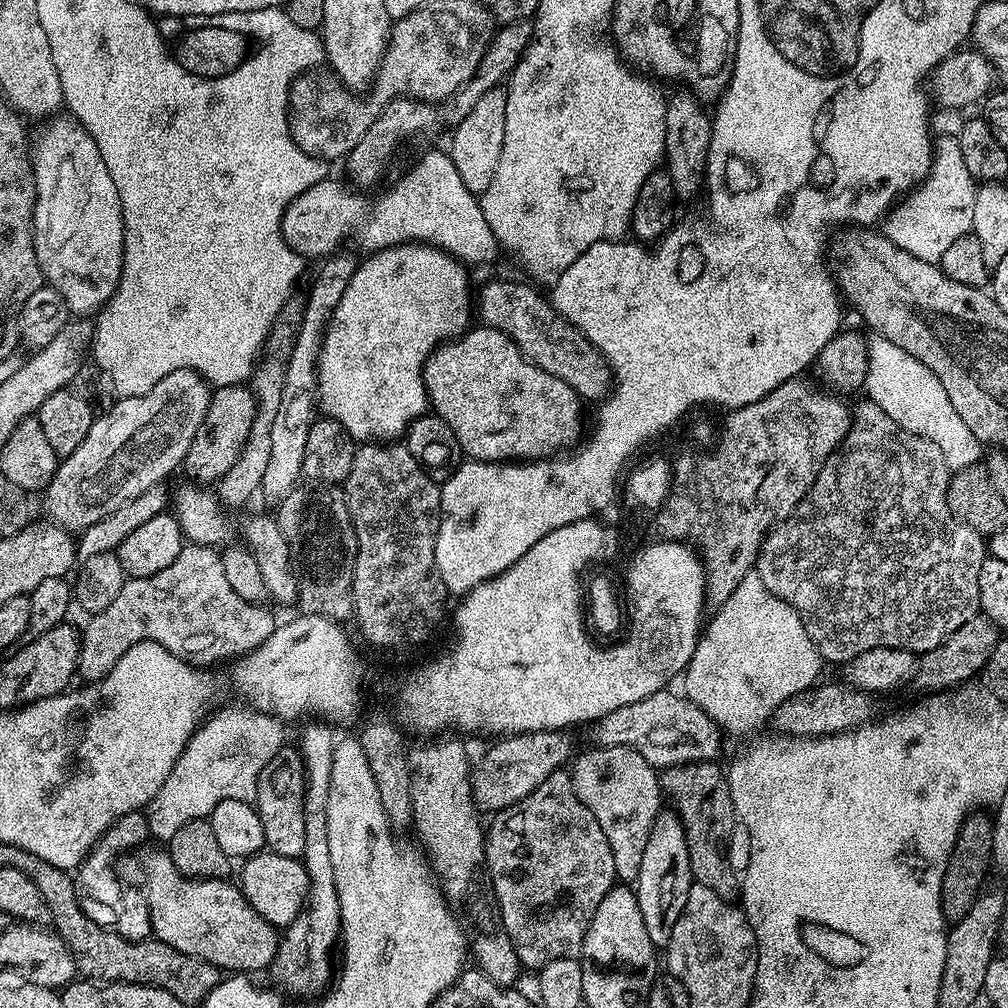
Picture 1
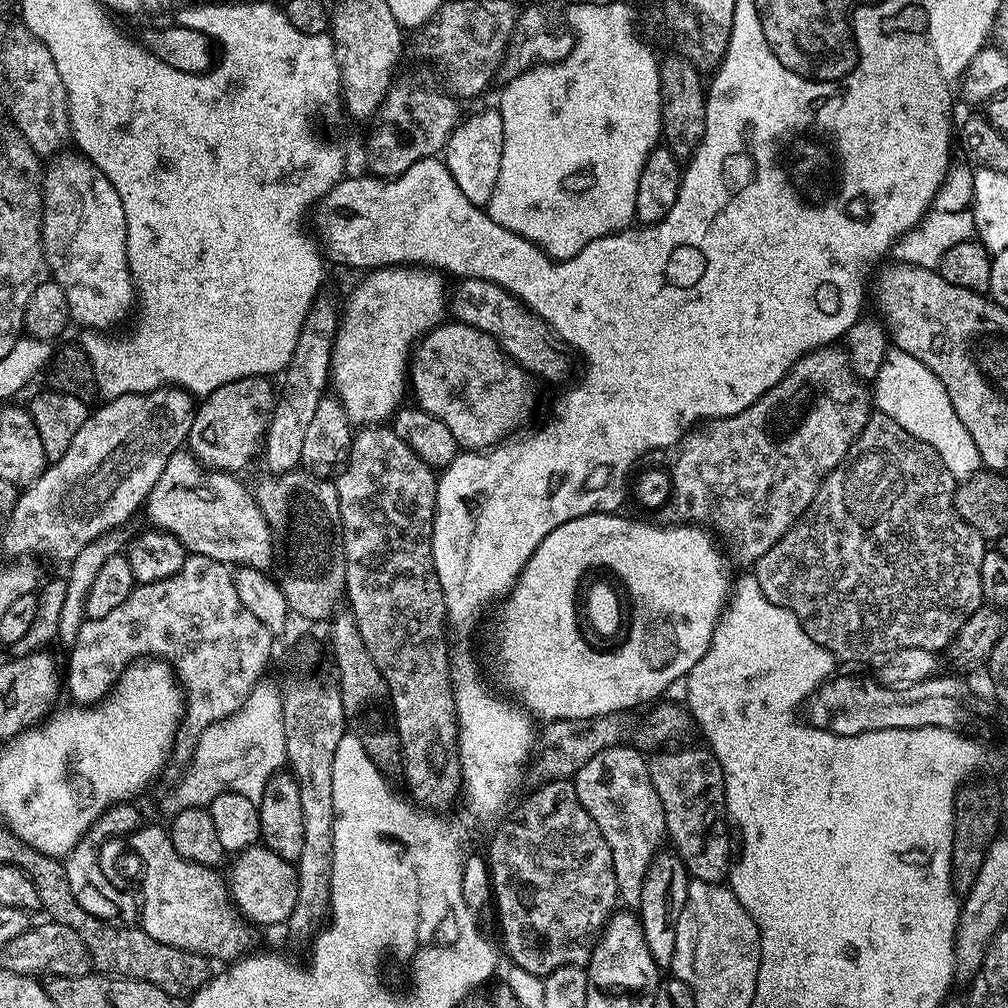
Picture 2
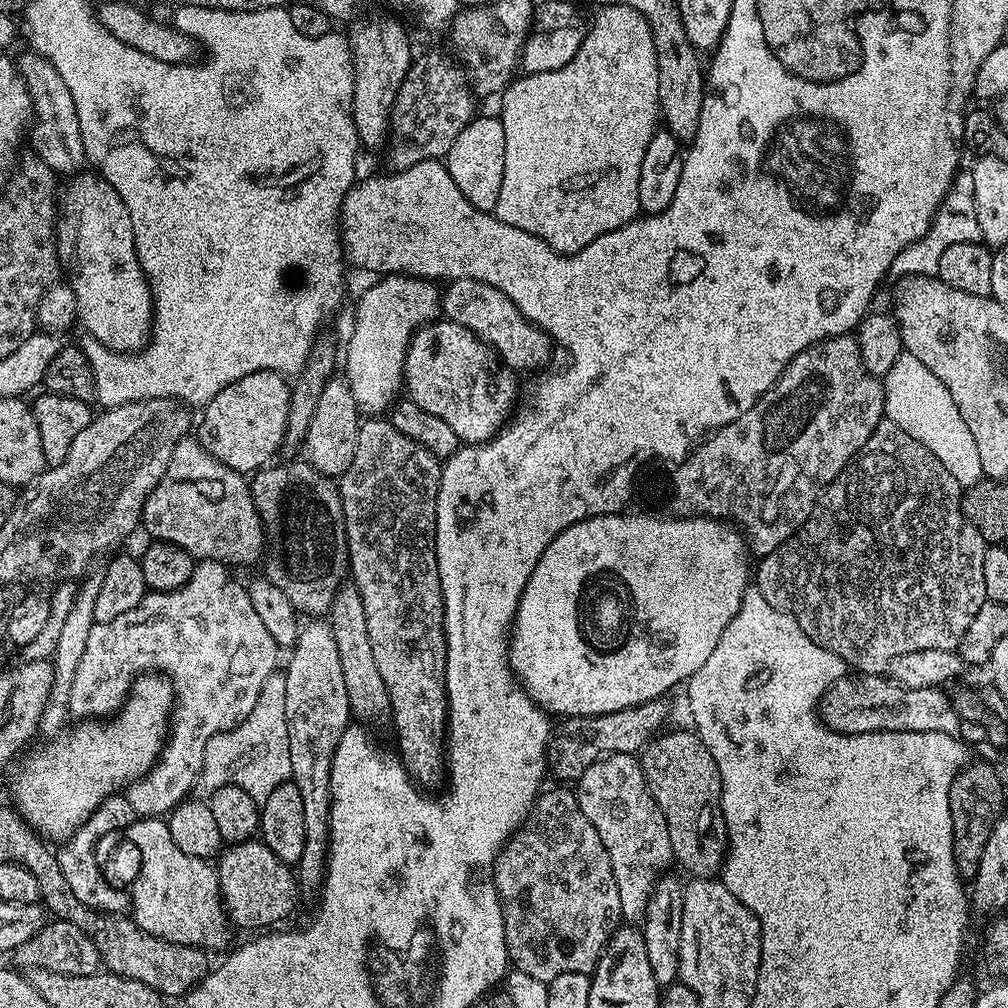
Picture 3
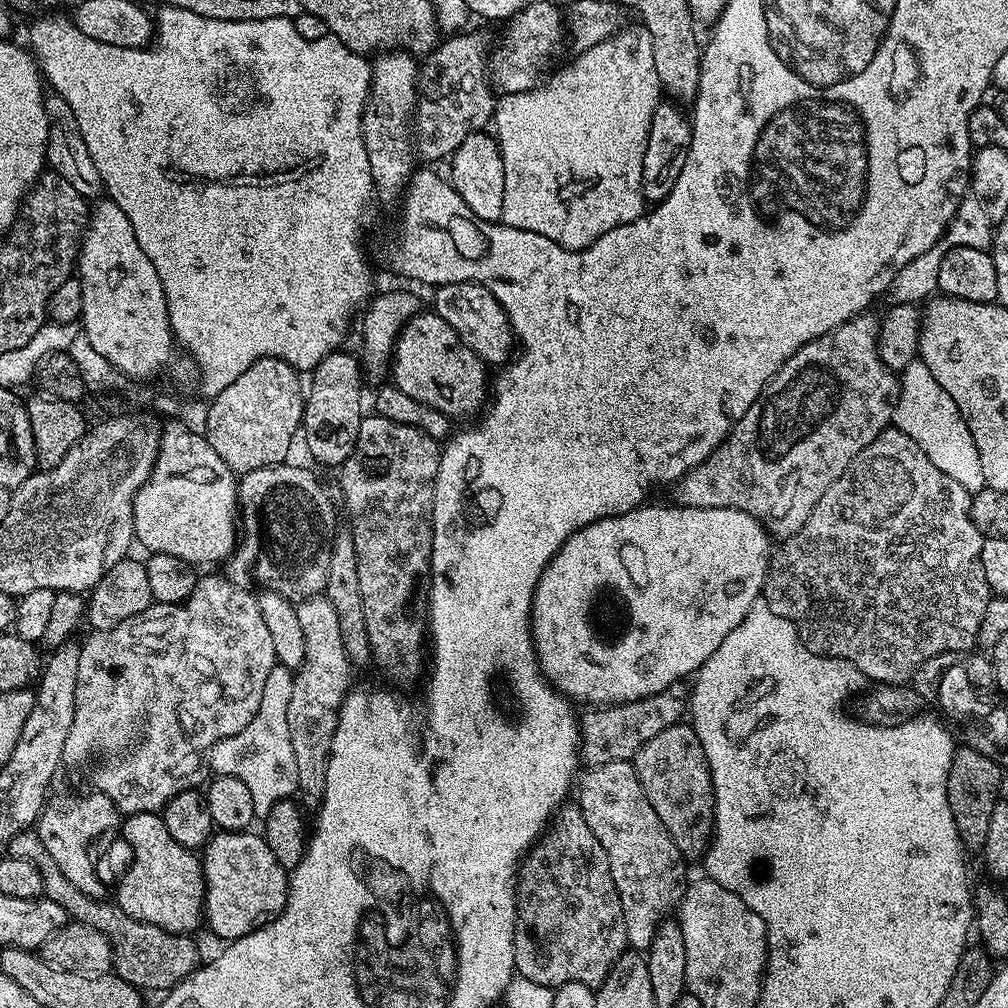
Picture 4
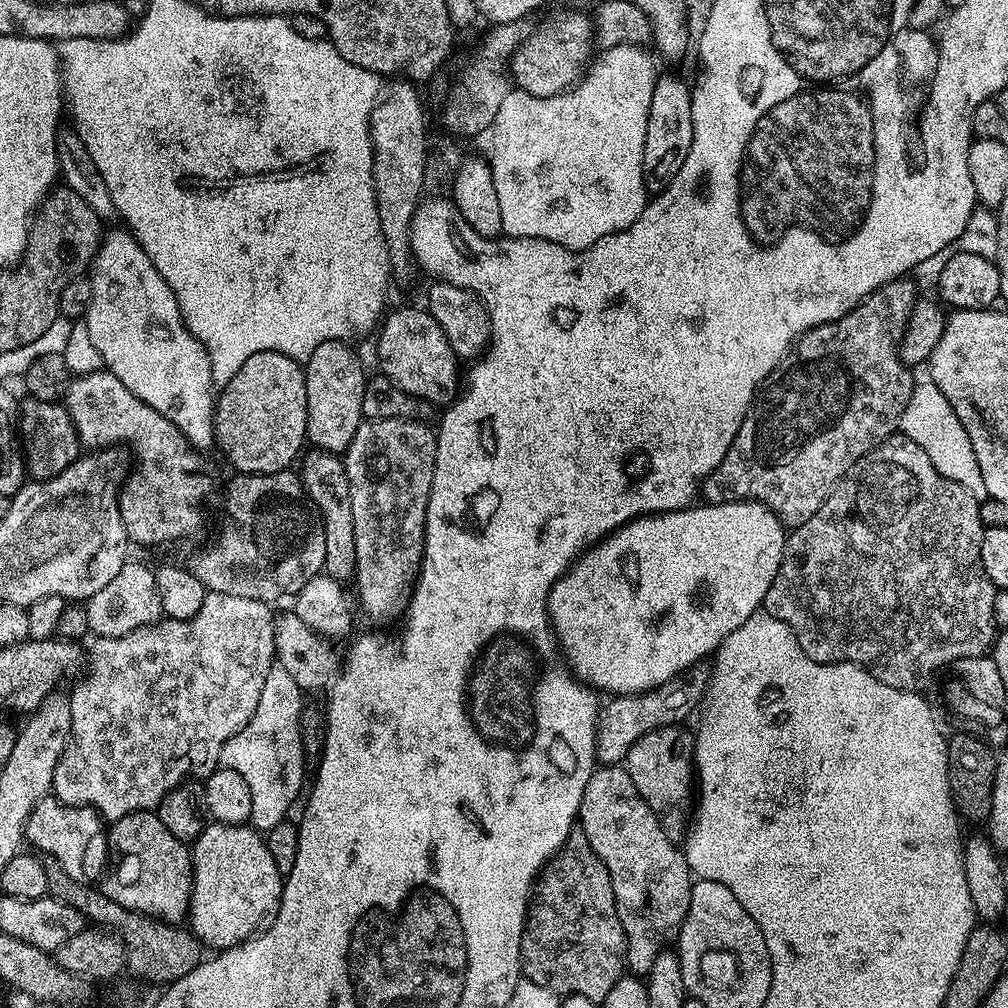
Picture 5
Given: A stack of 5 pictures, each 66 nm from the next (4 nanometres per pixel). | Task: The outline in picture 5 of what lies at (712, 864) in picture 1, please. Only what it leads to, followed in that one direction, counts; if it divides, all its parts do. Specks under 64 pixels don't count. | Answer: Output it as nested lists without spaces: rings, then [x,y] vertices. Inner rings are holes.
[[[673,726],[650,730],[650,734],[642,734],[642,738],[630,746],[622,761],[622,767],[630,774],[634,786],[638,786],[638,794],[642,794],[642,798],[658,814],[663,813],[663,808],[676,808],[688,799],[691,801],[694,796],[694,736],[686,729],[684,726]]]

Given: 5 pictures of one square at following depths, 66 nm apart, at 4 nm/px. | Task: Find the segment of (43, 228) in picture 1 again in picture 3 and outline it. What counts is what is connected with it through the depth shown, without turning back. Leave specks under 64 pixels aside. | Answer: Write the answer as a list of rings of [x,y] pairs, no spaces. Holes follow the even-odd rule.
[[[84,170],[73,180],[76,180],[73,184],[65,188],[63,185],[58,196],[54,239],[56,258],[67,273],[66,283],[74,290],[79,327],[84,327],[87,335],[98,338],[98,342],[110,350],[135,354],[148,343],[152,334],[152,287],[138,262],[130,210],[126,210],[126,202],[118,198],[118,190],[114,190],[103,176]]]

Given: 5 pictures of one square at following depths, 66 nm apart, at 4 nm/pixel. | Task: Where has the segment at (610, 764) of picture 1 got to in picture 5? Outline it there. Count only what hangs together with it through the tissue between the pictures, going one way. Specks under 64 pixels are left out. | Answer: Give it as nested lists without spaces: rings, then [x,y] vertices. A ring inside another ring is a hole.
[[[597,767],[590,782],[586,782],[578,828],[610,874],[616,913],[628,944],[626,968],[632,974],[648,973],[654,958],[677,939],[680,923],[690,910],[694,877],[688,871],[683,851],[664,833],[660,819],[638,794],[638,786],[634,786],[624,767]]]

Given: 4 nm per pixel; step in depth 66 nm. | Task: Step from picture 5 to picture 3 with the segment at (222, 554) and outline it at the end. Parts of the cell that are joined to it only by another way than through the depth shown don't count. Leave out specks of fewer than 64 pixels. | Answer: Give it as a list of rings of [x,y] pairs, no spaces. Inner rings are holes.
[[[307,462],[272,467],[259,469],[250,480],[256,513],[264,524],[266,561],[268,560],[266,576],[275,583],[278,590],[282,590],[282,594],[286,594],[297,613],[309,612],[309,617],[316,618],[331,609],[334,594],[340,589],[346,576],[346,552],[342,547],[344,511],[340,501],[340,489],[329,477],[315,472]]]

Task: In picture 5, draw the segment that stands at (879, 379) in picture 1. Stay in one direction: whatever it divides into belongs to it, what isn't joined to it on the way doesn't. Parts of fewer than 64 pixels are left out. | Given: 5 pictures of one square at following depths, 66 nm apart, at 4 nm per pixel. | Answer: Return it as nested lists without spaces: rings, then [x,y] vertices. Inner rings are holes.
[[[931,367],[912,368],[912,393],[900,419],[899,431],[910,442],[922,446],[922,451],[930,458],[930,466],[934,466],[942,478],[958,482],[958,486],[962,486],[962,490],[970,493],[975,500],[983,501],[988,496],[978,458],[974,458],[974,446],[970,446],[970,434],[966,434],[966,426],[962,426],[958,414],[954,414],[954,406],[950,406],[946,394],[938,390],[938,382],[934,382]]]

